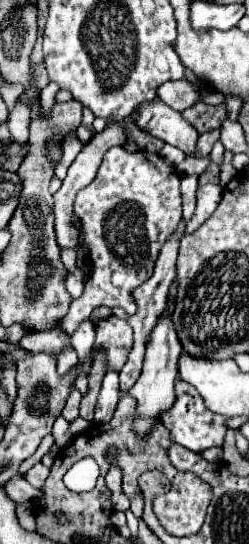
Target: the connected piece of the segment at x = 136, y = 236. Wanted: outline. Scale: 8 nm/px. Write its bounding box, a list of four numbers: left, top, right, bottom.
[62,146,182,334]

